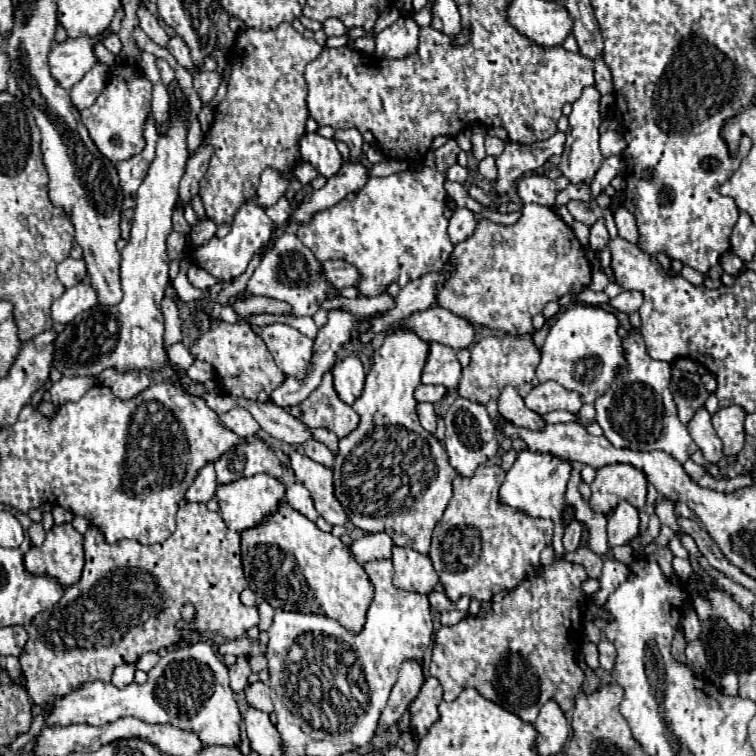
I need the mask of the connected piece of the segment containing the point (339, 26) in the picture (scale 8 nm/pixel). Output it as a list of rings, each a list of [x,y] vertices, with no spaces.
[[[326,19],[322,31],[324,31],[328,37],[332,37],[332,35],[344,35],[348,29],[344,27],[344,23],[342,23],[340,19]]]

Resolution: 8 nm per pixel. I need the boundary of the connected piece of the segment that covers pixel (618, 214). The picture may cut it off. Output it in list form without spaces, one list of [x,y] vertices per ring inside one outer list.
[[[624,207],[614,211],[614,221],[618,227],[618,235],[630,243],[638,241],[638,229],[636,229],[636,221],[632,217],[632,213],[628,213]]]

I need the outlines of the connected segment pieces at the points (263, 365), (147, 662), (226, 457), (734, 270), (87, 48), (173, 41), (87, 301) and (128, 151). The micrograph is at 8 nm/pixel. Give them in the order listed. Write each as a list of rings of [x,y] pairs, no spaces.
[[[212,323],[210,331],[206,331],[190,351],[196,359],[204,359],[214,365],[216,375],[232,395],[266,401],[270,391],[286,379],[272,361],[272,355],[268,353],[264,341],[246,323]]]
[[[146,653],[146,655],[142,655],[142,657],[138,659],[136,667],[138,667],[140,671],[146,671],[146,673],[148,673],[158,661],[160,661],[160,655],[158,655],[158,653]]]
[[[252,439],[244,445],[228,449],[216,461],[218,485],[226,485],[242,477],[252,477],[256,473],[268,473],[272,477],[280,477],[284,473],[280,457],[260,439]]]
[[[732,251],[724,253],[722,259],[720,259],[720,263],[722,263],[724,273],[728,273],[728,275],[738,275],[738,273],[744,269],[744,263],[742,263],[740,257],[736,257]]]
[[[100,35],[68,39],[64,43],[52,45],[48,53],[48,65],[60,87],[72,89],[72,85],[78,83],[94,67],[96,57],[92,53],[92,45],[98,41]]]
[[[170,37],[170,41],[168,41],[168,45],[166,45],[166,49],[174,55],[174,59],[182,65],[182,67],[186,67],[186,69],[190,69],[190,71],[194,71],[194,65],[192,65],[192,57],[190,57],[190,49],[184,45],[184,41],[180,39],[180,37]]]
[[[78,283],[78,285],[66,289],[66,293],[54,301],[52,319],[56,323],[68,323],[82,311],[94,307],[96,303],[98,303],[98,297],[96,297],[96,291],[92,289],[92,285]]]
[[[120,63],[112,71],[112,79],[108,81],[96,103],[82,111],[82,123],[86,125],[92,141],[112,163],[126,161],[144,149],[144,121],[150,113],[150,99],[152,83],[134,65]]]

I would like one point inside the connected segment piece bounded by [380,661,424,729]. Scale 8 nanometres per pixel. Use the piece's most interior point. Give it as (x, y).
(410, 680)

